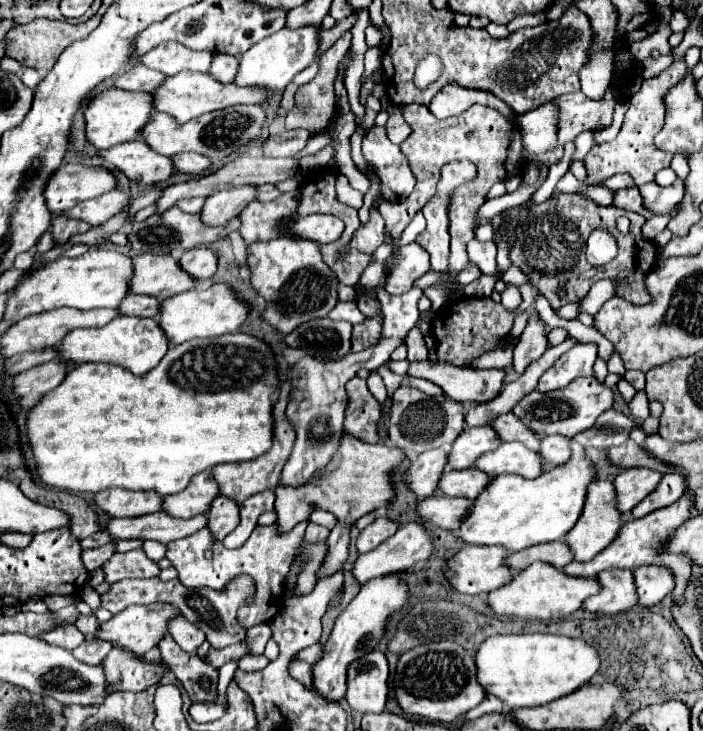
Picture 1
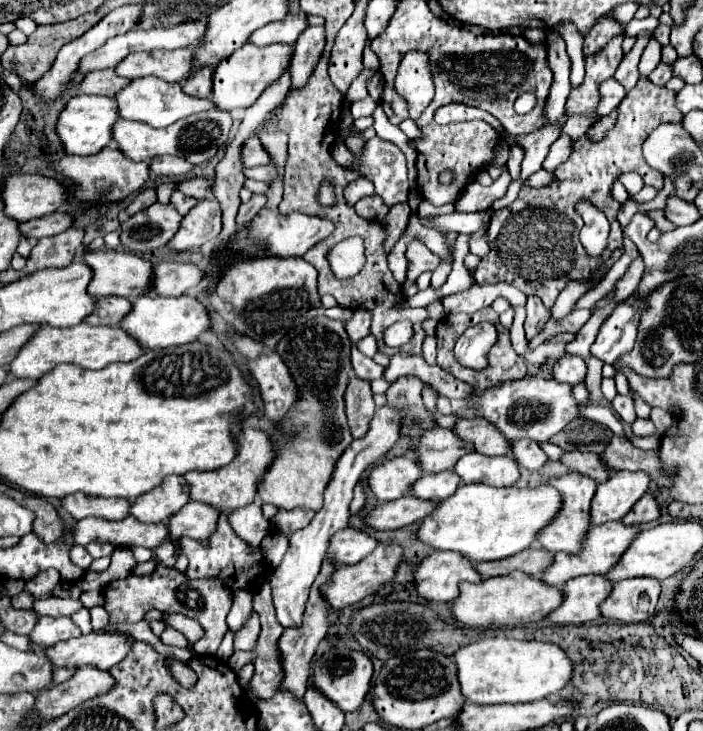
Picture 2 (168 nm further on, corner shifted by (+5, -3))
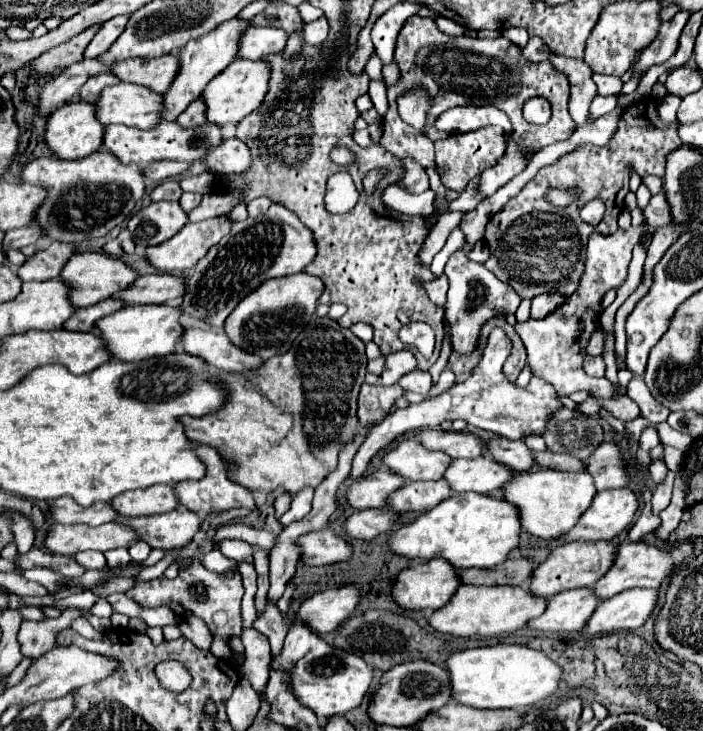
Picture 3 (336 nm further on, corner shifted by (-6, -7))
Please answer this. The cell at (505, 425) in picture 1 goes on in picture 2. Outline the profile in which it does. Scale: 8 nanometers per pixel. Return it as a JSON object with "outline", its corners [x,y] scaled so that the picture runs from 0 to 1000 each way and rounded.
{"outline":[[[671,572],[671,575],[651,575],[643,585],[643,591],[663,607],[671,607],[677,618],[691,624],[714,624],[723,621],[723,602],[703,588],[703,583],[694,583],[688,572]]]}

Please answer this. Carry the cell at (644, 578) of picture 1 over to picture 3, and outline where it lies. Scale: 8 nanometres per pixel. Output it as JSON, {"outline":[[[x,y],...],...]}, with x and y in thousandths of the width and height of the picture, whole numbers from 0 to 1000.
{"outline":[[[920,804],[886,807],[886,813],[858,821],[849,829],[829,865],[855,867],[875,862],[906,862],[932,837],[935,821],[937,807],[920,807]]]}

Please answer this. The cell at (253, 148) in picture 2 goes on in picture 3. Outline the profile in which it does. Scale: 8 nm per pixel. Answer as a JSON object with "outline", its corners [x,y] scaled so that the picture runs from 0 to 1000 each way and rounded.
{"outline":[[[326,189],[300,202],[289,222],[297,227],[300,238],[343,238],[357,227],[357,208],[340,189]]]}

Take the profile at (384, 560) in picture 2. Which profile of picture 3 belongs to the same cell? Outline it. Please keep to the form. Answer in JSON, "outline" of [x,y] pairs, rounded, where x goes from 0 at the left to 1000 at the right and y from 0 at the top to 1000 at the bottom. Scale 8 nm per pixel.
{"outline":[[[482,802],[448,810],[428,826],[422,845],[437,848],[437,854],[454,867],[474,865],[511,829],[511,813],[511,802]]]}

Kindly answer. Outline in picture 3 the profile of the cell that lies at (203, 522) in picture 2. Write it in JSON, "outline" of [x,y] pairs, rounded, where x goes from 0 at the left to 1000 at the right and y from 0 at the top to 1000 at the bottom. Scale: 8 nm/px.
{"outline":[[[252,695],[246,700],[206,706],[206,709],[169,706],[166,711],[186,720],[198,731],[198,736],[206,739],[215,750],[229,750],[229,752],[266,747],[289,717],[289,709],[266,695]]]}

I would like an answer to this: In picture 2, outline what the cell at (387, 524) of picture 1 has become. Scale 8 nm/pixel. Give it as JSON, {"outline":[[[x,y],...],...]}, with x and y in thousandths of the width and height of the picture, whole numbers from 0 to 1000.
{"outline":[[[489,722],[481,725],[467,744],[464,763],[472,766],[481,774],[492,772],[506,772],[518,761],[523,761],[535,750],[535,739],[526,736],[523,731],[504,725],[504,722]]]}

